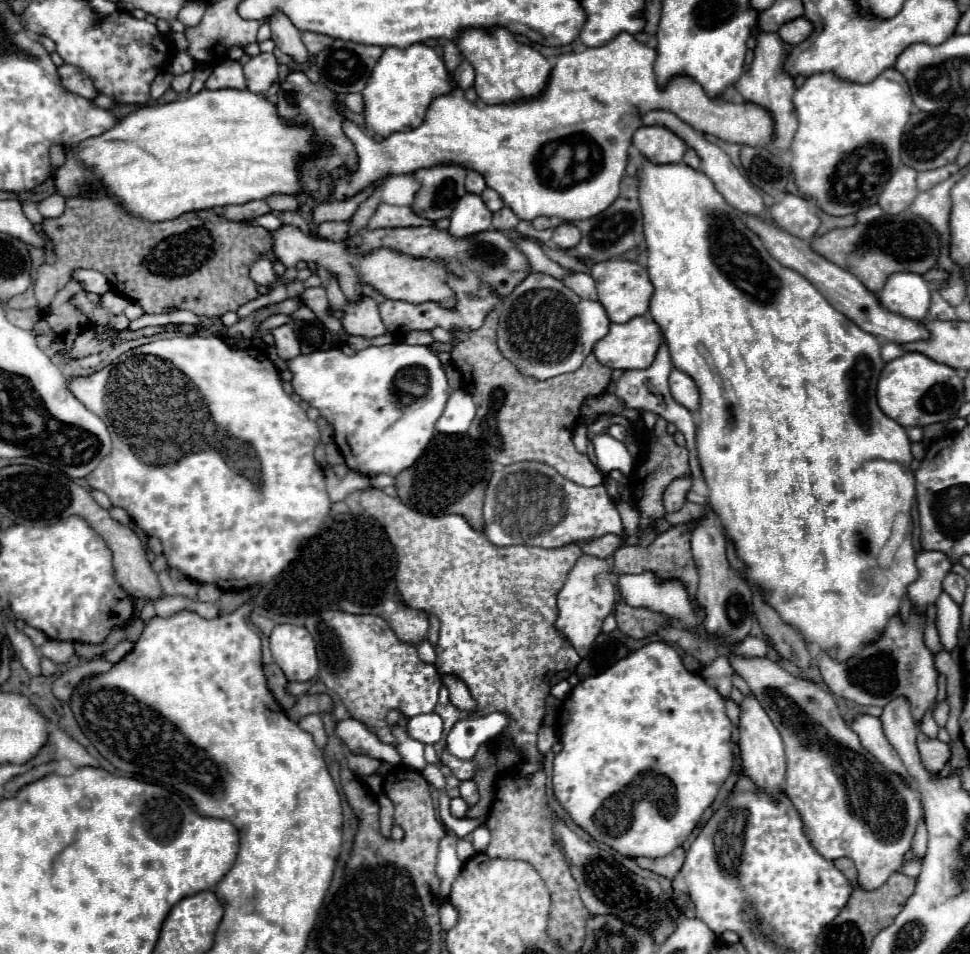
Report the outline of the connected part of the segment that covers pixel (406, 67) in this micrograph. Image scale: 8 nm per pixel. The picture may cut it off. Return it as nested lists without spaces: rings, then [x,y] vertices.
[[[423,42],[413,44],[405,50],[389,46],[383,50],[381,58],[377,60],[377,66],[373,66],[373,74],[369,76],[369,82],[361,92],[365,98],[365,126],[381,138],[399,130],[417,128],[423,122],[425,110],[433,102],[433,98],[449,94],[451,90],[453,88],[447,68],[431,46]]]

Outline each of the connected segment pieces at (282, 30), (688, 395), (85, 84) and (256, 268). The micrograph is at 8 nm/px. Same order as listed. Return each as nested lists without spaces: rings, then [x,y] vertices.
[[[277,14],[269,20],[271,32],[273,32],[273,42],[277,44],[277,48],[291,56],[297,64],[309,64],[311,56],[307,52],[307,48],[301,42],[301,32],[291,24],[291,20],[283,14]]]
[[[673,370],[669,376],[669,388],[671,388],[675,402],[679,402],[681,406],[685,406],[691,412],[699,410],[699,390],[691,376],[687,376],[679,370]]]
[[[63,64],[59,68],[59,76],[61,76],[61,82],[63,86],[69,90],[69,92],[75,92],[79,96],[85,96],[89,100],[93,100],[99,92],[97,88],[93,86],[93,80],[77,66],[71,66],[71,64]]]
[[[269,252],[263,258],[259,258],[253,266],[251,266],[251,278],[255,284],[261,286],[271,286],[275,282],[275,274],[273,274],[273,260],[275,256]]]

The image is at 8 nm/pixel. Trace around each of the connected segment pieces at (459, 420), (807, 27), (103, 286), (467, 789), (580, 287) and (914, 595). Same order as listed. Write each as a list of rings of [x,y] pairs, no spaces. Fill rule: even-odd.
[[[455,390],[449,396],[447,406],[445,406],[443,414],[439,416],[435,428],[443,434],[461,434],[461,432],[467,432],[473,418],[475,418],[475,414],[473,414],[471,396],[463,390]]]
[[[795,18],[795,20],[787,22],[785,26],[781,26],[777,34],[781,36],[781,40],[785,44],[795,46],[795,44],[801,44],[811,34],[811,28],[813,26],[811,26],[811,22],[807,18]]]
[[[75,270],[73,272],[73,278],[79,280],[79,284],[83,286],[85,292],[91,292],[91,294],[103,294],[109,290],[109,282],[107,278],[97,272],[97,270]]]
[[[467,780],[467,782],[461,782],[461,798],[469,804],[469,808],[473,808],[479,800],[479,794],[477,794],[477,784],[473,780]]]
[[[575,272],[571,276],[567,276],[565,286],[569,286],[577,296],[585,298],[585,300],[597,300],[597,290],[595,290],[595,280],[589,274],[583,272]]]
[[[919,552],[917,558],[919,578],[909,586],[907,596],[913,612],[925,614],[927,606],[935,604],[941,594],[941,582],[951,570],[951,562],[943,552]]]

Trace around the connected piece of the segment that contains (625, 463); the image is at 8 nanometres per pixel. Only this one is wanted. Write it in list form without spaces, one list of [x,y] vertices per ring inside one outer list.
[[[595,434],[595,436],[589,436],[589,440],[591,440],[595,456],[597,456],[597,466],[603,474],[607,474],[611,470],[621,470],[625,476],[631,474],[633,464],[637,464],[637,462],[629,454],[625,442],[619,442],[609,434]]]

